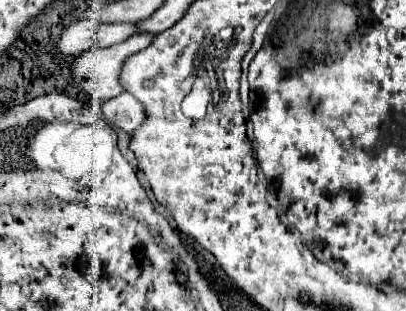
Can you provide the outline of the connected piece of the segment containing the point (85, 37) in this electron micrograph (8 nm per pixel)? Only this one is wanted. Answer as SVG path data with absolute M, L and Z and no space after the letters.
M79 20L71 24L67 30L61 32L57 40L57 50L65 56L77 56L83 50L93 48L95 38L95 22L93 20Z

